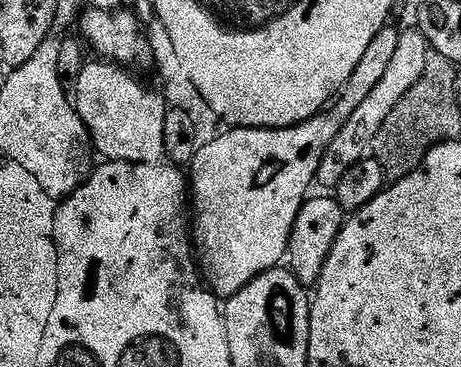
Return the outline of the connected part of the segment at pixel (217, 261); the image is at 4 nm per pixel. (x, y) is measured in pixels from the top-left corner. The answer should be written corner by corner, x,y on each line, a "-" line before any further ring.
388,25
381,29
381,33
377,33
377,37
373,37
368,51
362,55
357,69
344,85
341,98
334,104
335,111
324,110
296,127
242,127
200,146
189,167
193,204
192,238
202,278
216,299
232,299
238,291
245,289
245,285
249,285
249,281
284,262
297,213
301,213
303,204
312,194
311,183
313,187
318,180
325,153
329,145
333,145
333,137
337,137
353,109
357,109
357,105
361,105
361,101
373,93
381,76
389,69
397,50
399,32
398,26

